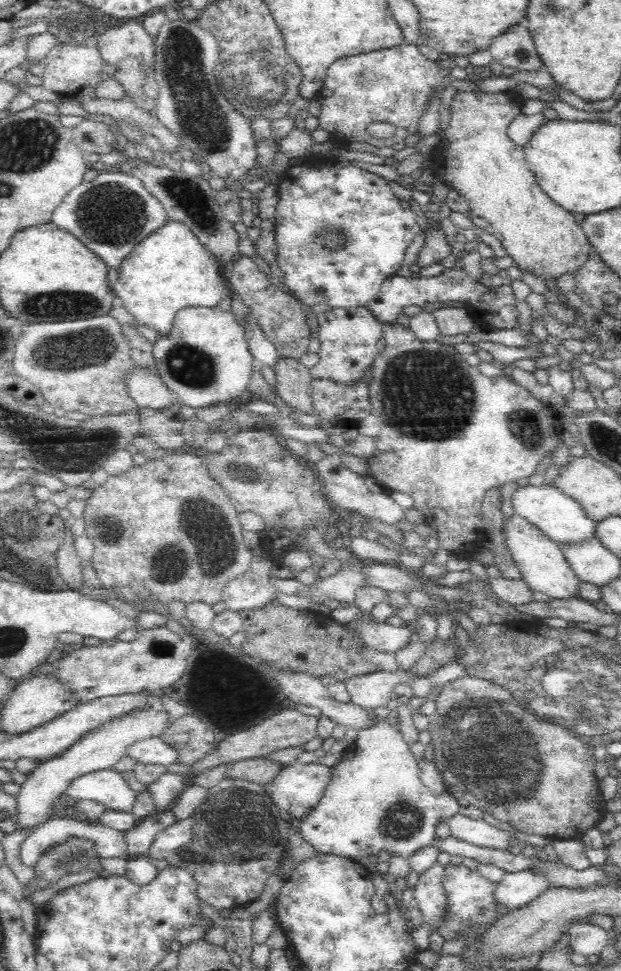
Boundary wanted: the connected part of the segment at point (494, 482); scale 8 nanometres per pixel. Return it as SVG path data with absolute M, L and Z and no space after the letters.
M396 322L383 324L383 336L386 343L384 349L377 353L371 365L371 379L368 384L371 413L380 417L382 426L382 430L375 436L375 451L372 454L372 460L368 460L369 476L381 484L388 493L403 492L414 500L411 514L414 518L421 519L429 524L430 530L435 532L438 548L444 548L448 552L448 556L466 558L471 554L475 555L486 541L486 531L483 527L483 502L487 492L491 491L492 488L500 489L510 482L529 478L536 472L540 462L546 456L550 456L562 444L562 426L556 422L556 417L554 417L554 404L544 404L536 399L531 391L518 385L512 377L505 375L489 377L482 374L477 366L468 365L464 355L455 351L452 345L441 344L438 340L422 342L409 328L405 328Z

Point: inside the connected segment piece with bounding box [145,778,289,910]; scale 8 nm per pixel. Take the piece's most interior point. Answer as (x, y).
(234, 842)

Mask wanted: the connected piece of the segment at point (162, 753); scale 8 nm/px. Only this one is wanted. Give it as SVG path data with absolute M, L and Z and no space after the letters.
M150 736L138 742L132 742L124 750L124 758L130 758L134 762L142 764L158 764L169 766L176 763L177 751L165 743L160 737Z

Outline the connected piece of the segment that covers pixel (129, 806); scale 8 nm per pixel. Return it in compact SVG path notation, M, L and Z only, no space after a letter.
M116 770L88 772L72 780L65 794L74 799L90 799L116 813L132 813L137 792Z

